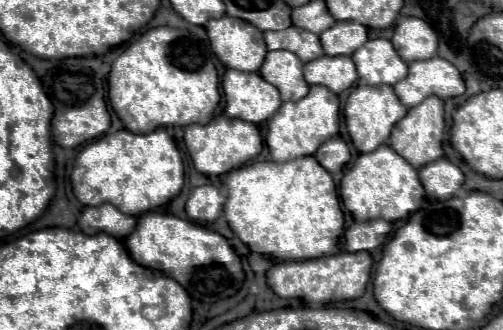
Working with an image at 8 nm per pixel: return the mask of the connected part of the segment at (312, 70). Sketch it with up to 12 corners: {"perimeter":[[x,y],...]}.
{"perimeter":[[324,55],[304,65],[308,85],[334,93],[358,75],[350,57]]}

